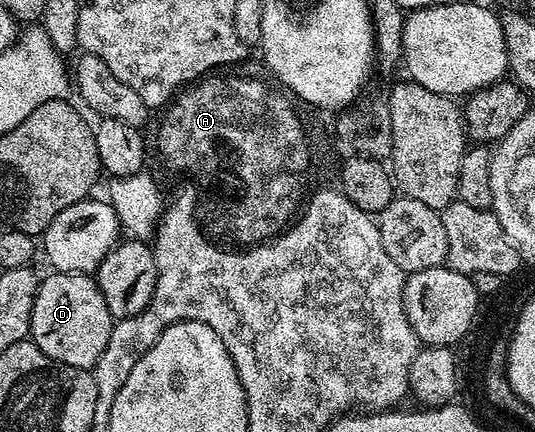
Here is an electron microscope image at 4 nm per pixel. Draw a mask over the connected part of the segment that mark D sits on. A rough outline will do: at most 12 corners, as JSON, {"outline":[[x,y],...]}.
{"outline":[[39,281],[30,339],[59,364],[95,369],[114,319],[97,281]]}

